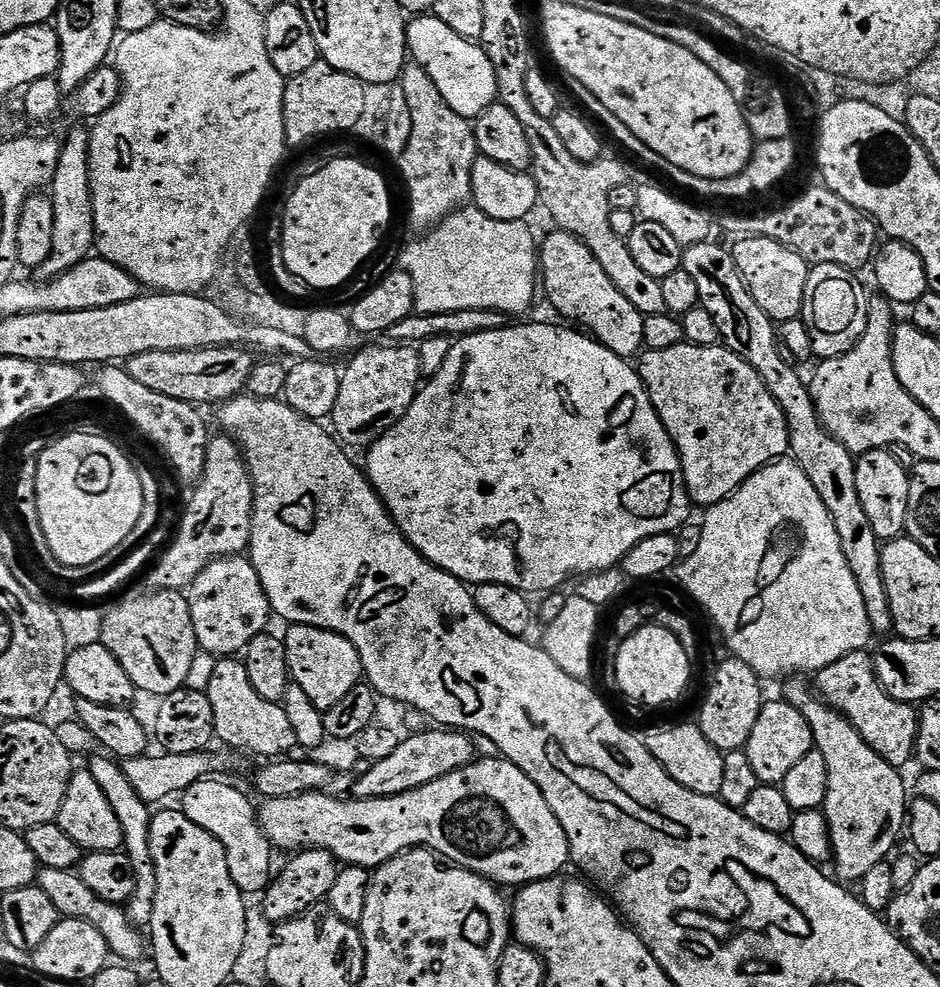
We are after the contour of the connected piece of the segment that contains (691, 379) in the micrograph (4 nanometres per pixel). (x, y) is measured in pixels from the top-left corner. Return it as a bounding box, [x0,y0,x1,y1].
[638,342,789,510]

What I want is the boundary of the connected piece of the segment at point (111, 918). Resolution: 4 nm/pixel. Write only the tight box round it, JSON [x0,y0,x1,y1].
[38,868,146,962]

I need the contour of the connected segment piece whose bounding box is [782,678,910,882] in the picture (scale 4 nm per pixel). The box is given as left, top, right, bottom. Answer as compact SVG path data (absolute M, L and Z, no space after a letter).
M789 679L782 696L800 711L806 722L810 722L815 751L826 758L828 789L822 811L828 819L835 875L844 882L858 882L871 868L878 866L878 862L893 855L892 847L906 828L910 795L904 789L898 769L870 750L862 734L854 730L843 712L825 704L809 685L808 689L800 680L803 679Z

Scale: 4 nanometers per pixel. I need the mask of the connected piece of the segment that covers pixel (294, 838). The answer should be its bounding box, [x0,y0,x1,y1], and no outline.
[258,758,570,886]

